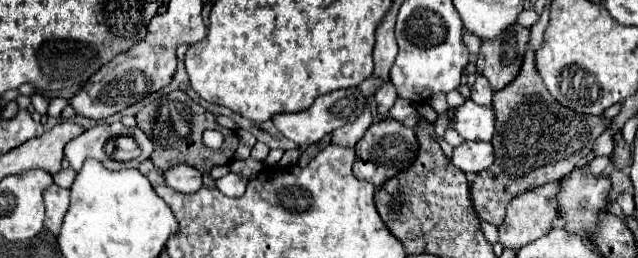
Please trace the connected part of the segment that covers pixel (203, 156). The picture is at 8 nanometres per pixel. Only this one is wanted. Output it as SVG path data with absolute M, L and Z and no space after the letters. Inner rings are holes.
M160 90L146 98L146 106L136 114L136 126L150 136L154 144L154 152L150 156L152 164L158 170L172 168L176 164L190 164L202 174L208 174L218 164L230 164L234 150L238 148L238 136L234 130L222 128L216 122L216 116L196 104L184 90ZM218 130L224 136L224 144L218 150L208 150L202 146L202 132Z

